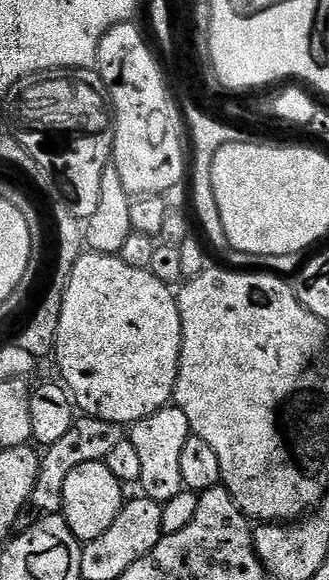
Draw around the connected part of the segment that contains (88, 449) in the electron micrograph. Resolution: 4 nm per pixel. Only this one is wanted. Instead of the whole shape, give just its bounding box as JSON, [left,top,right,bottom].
[30,416,123,516]

